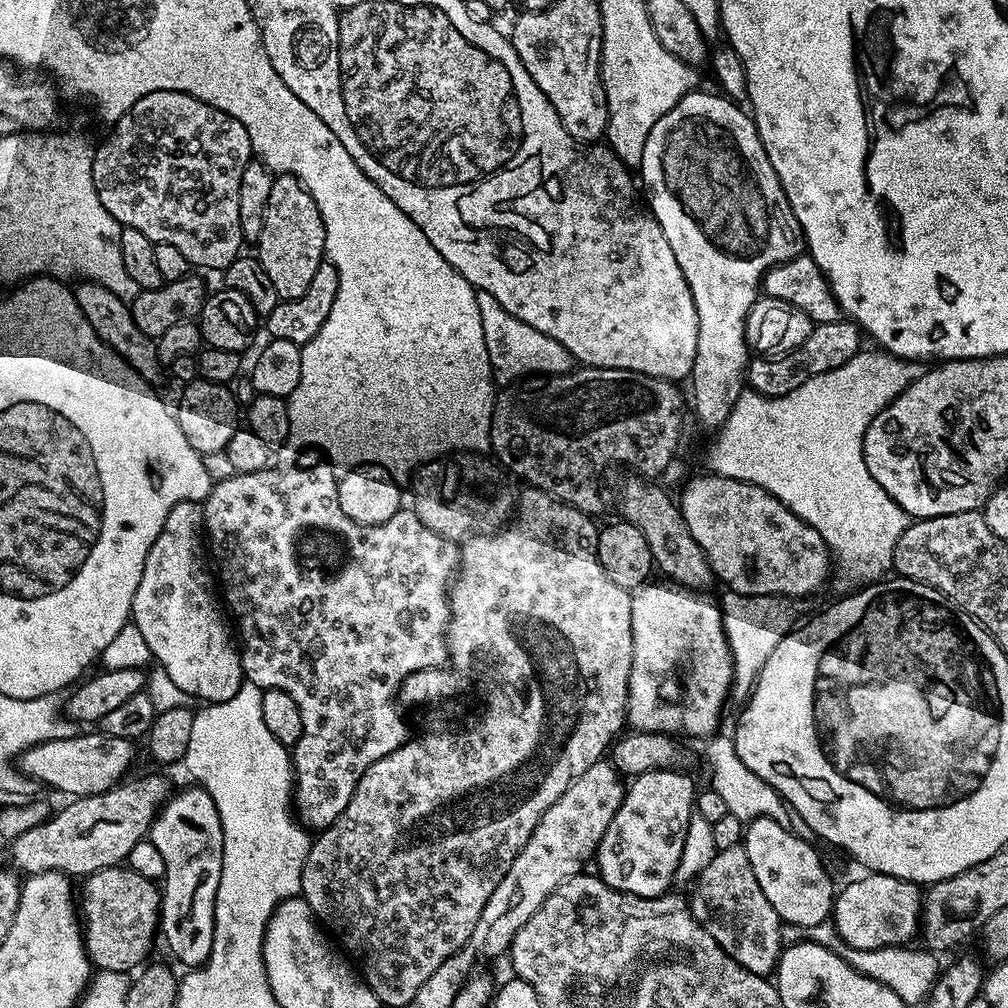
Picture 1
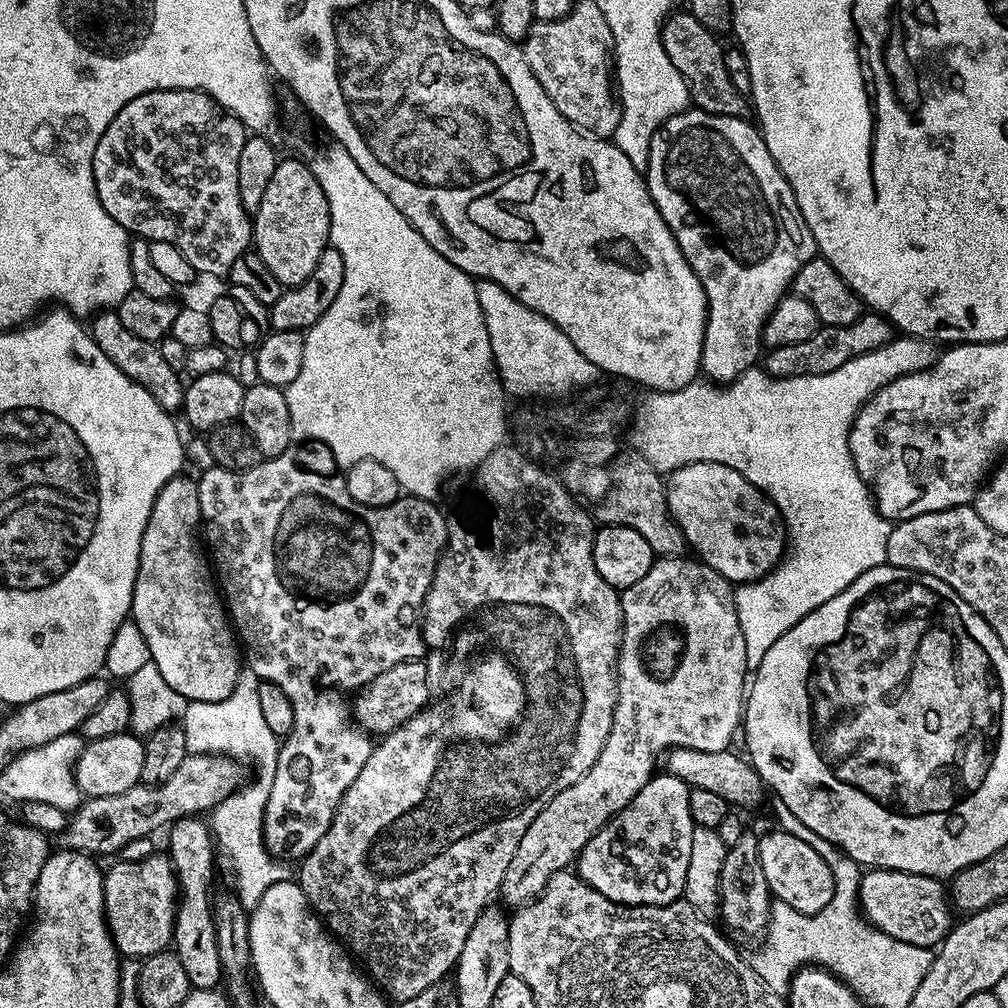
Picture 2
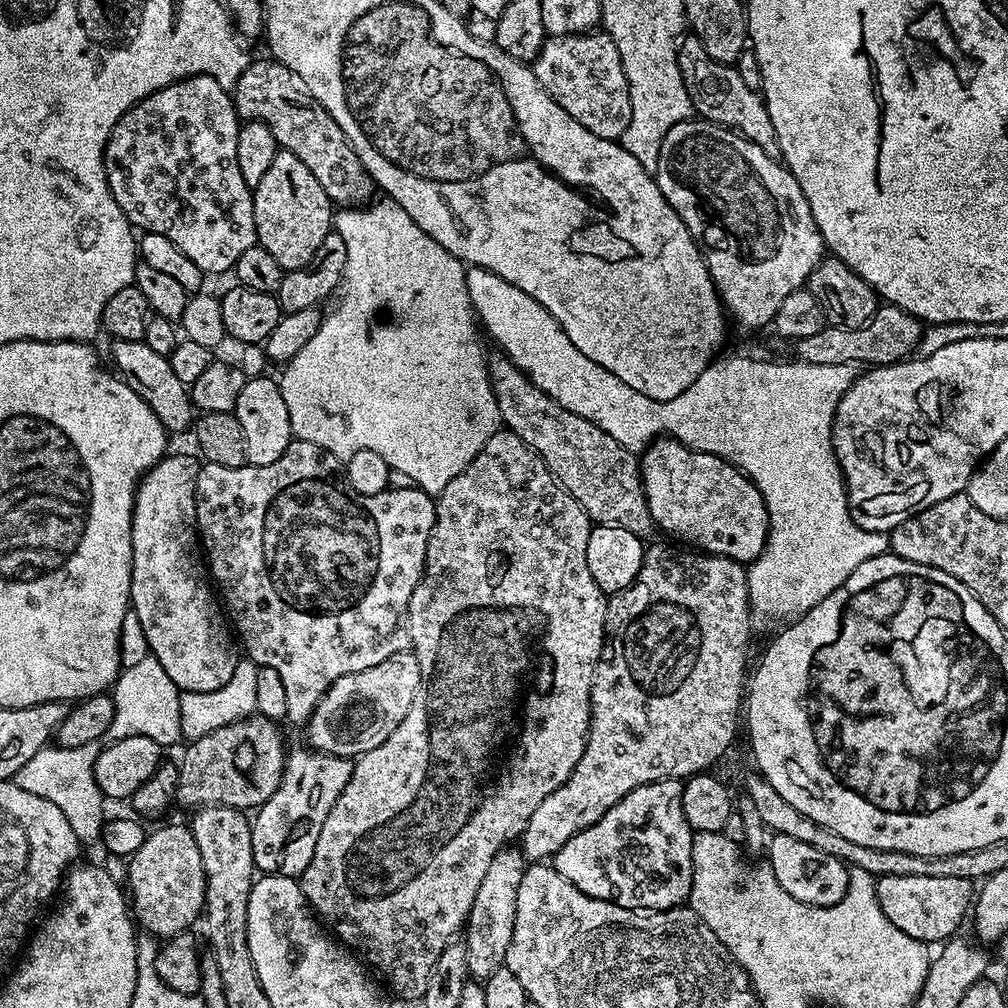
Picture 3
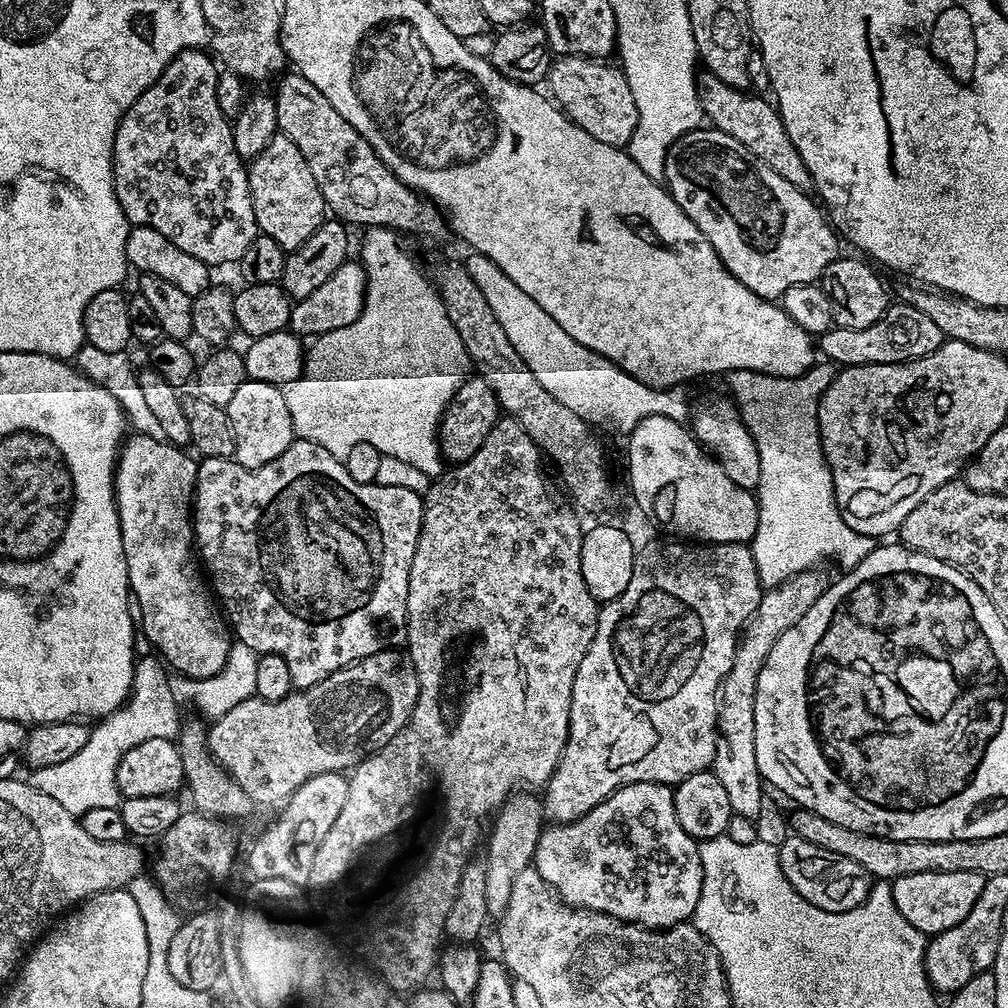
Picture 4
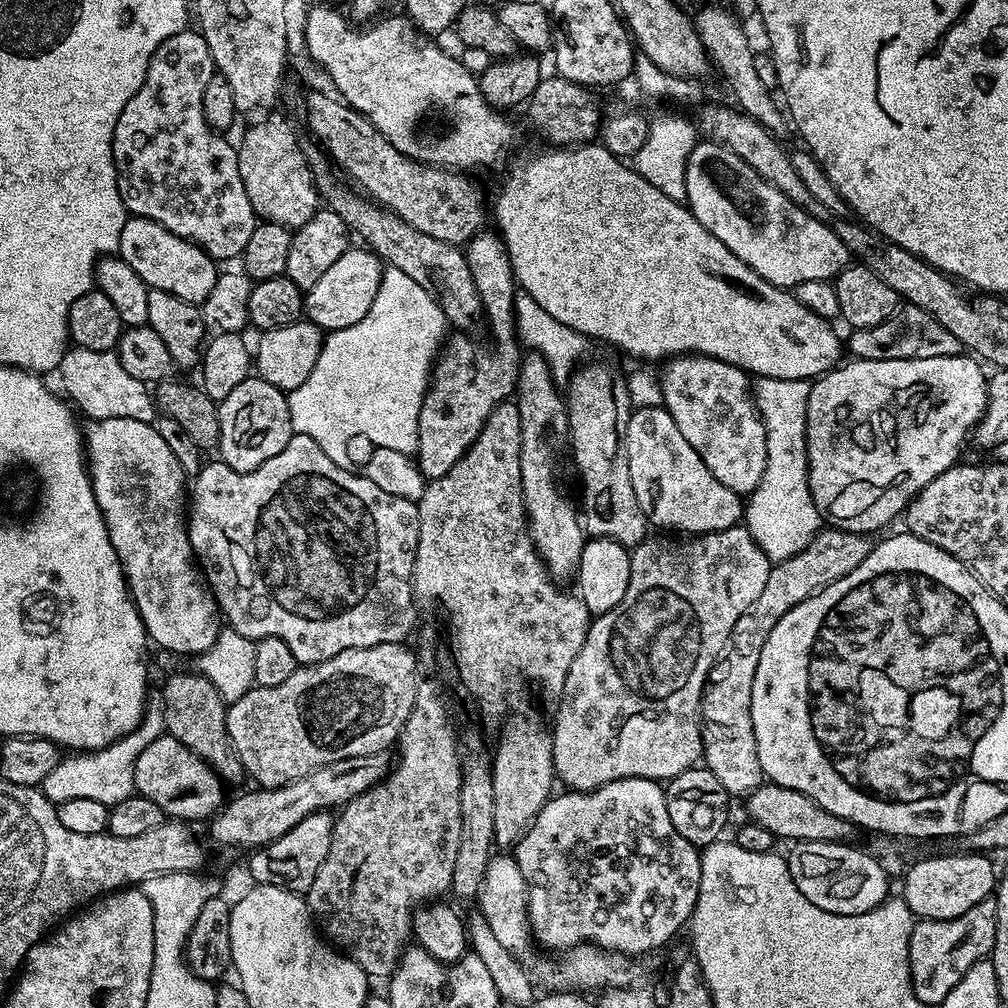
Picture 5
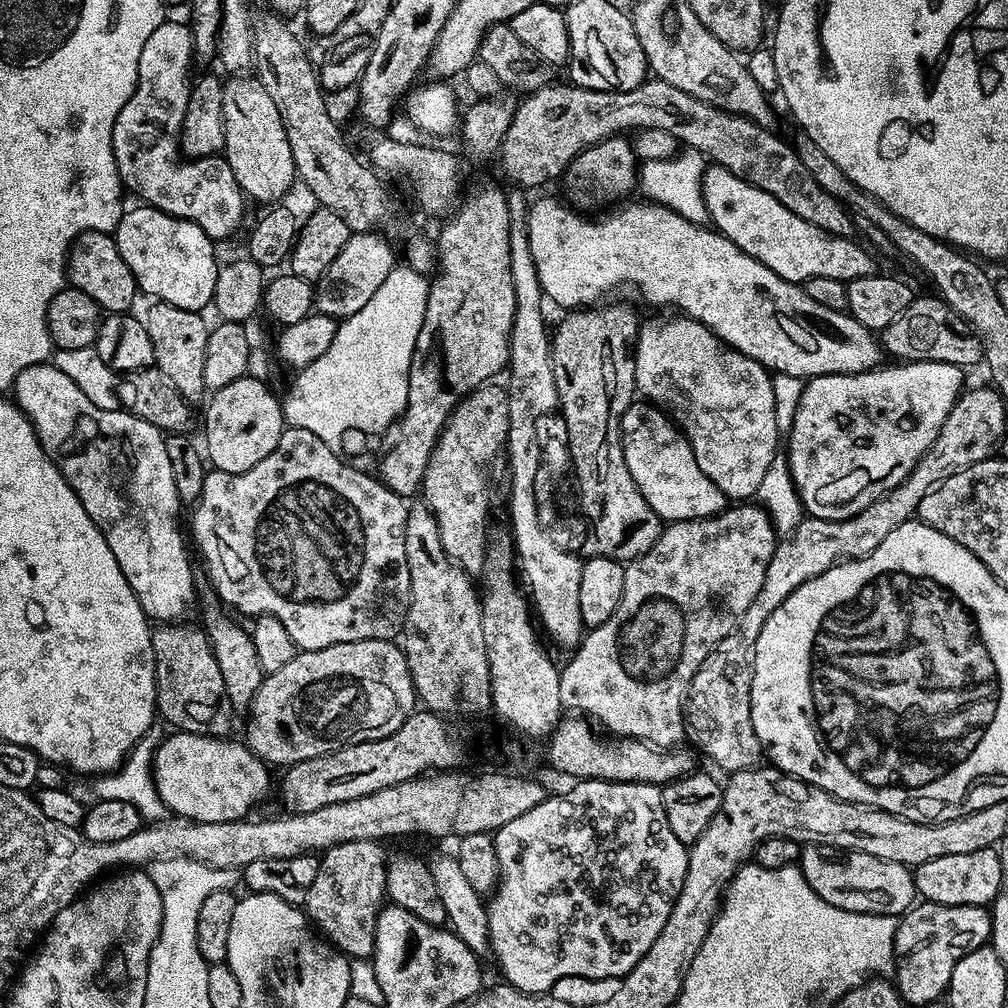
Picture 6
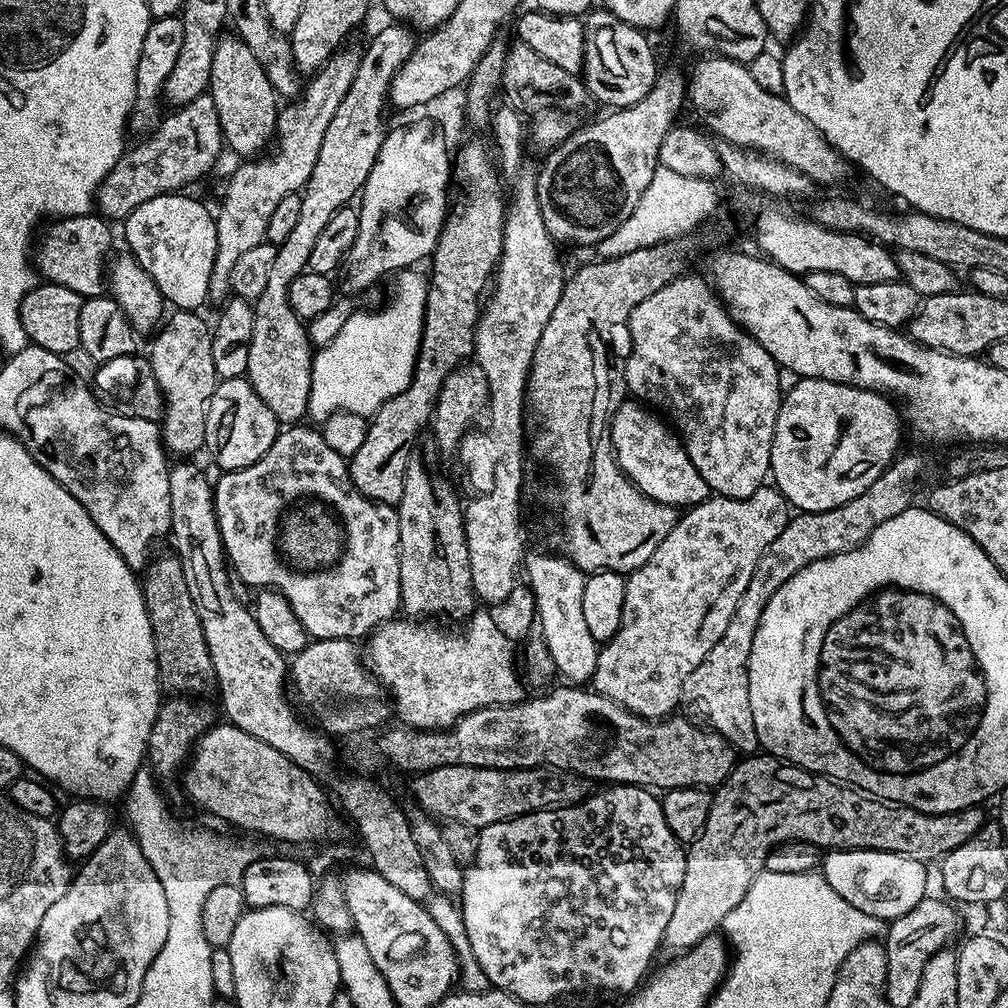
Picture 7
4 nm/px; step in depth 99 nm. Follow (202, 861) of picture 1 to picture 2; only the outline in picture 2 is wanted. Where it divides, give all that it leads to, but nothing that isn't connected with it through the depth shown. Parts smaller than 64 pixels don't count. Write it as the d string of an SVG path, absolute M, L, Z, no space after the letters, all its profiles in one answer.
M199 817L178 820L169 829L169 860L176 872L180 886L175 916L172 948L185 967L186 976L193 989L213 991L223 979L221 959L218 955L216 923L212 914L212 894L209 894L214 878L214 850L216 846L209 825Z

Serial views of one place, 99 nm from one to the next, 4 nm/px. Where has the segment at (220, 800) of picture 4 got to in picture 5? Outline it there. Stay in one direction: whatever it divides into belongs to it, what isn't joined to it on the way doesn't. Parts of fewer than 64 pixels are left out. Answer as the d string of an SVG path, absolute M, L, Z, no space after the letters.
M201 674L172 676L164 684L164 731L178 738L182 746L194 750L198 758L205 760L220 775L225 785L240 784L246 773L228 733L228 709L215 686Z

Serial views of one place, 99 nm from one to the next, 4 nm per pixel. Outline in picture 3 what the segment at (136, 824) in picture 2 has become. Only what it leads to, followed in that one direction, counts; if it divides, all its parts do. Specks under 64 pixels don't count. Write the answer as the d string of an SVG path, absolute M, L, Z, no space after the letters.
M253 714L243 720L234 721L232 724L223 725L221 729L206 734L205 737L191 741L184 752L184 764L179 765L180 785L176 795L176 804L185 804L188 810L205 804L221 804L241 810L259 809L261 804L266 803L270 794L278 790L284 773L284 736L279 732L277 721L267 720L265 716Z

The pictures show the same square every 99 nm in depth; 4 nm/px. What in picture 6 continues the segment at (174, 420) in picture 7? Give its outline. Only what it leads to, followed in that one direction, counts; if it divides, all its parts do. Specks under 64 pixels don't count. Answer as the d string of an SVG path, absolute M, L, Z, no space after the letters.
M163 302L149 304L152 305L148 308L148 316L146 315L144 325L154 342L154 358L156 359L154 366L188 399L189 404L193 406L199 405L199 400L202 399L201 401L203 401L206 396L204 387L204 379L206 378L206 342L208 341L210 324L207 324L203 320L205 317L198 312L182 310L178 306L170 306Z

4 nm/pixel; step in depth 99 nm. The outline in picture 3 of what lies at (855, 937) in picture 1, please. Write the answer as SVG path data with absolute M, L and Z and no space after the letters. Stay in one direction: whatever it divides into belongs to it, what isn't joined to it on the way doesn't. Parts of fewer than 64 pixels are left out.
M881 876L876 882L876 893L878 894L878 906L882 906L882 914L886 914L886 918L890 918L890 922L894 922L894 926L898 930L902 930L902 934L910 934L910 938L918 938L924 941L925 944L935 945L935 940L939 942L947 941L949 938L955 937L956 932L960 928L960 923L964 920L964 915L969 915L970 909L974 904L974 884L973 881L966 878L930 878L929 876Z

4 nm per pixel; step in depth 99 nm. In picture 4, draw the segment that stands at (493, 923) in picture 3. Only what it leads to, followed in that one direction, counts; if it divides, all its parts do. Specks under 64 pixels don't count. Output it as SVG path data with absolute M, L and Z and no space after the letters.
M520 790L509 796L496 813L494 823L486 836L488 856L483 859L486 866L486 906L489 917L499 918L504 915L506 902L510 902L514 878L518 878L518 874L522 874L522 870L529 868L536 859L536 847L545 824L541 797L528 790Z

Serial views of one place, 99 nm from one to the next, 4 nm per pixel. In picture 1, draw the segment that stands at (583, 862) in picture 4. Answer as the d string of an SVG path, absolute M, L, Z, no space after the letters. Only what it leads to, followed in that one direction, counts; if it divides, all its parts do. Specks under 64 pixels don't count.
M684 770L643 772L627 785L622 806L618 814L614 814L594 857L595 871L614 890L635 896L663 896L671 889L668 887L673 887L698 791L697 785L692 785L692 780L686 773Z

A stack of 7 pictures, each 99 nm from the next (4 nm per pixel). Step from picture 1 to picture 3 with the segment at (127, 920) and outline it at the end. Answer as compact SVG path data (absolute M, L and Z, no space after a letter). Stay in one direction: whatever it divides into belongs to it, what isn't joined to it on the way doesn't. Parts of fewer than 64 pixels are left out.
M187 823L168 824L153 832L151 829L126 867L130 912L135 923L141 929L144 927L145 933L156 938L176 936L179 932L189 931L192 923L201 919L208 886L202 854L198 852L198 842L194 842L194 834Z

